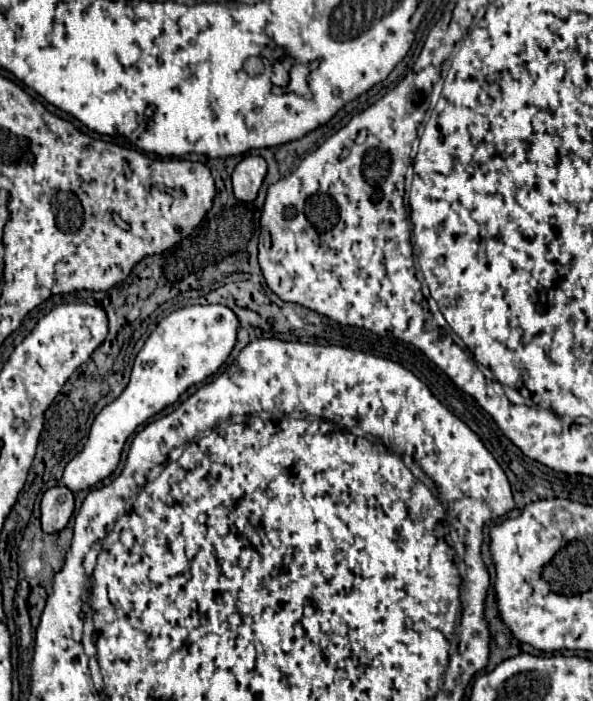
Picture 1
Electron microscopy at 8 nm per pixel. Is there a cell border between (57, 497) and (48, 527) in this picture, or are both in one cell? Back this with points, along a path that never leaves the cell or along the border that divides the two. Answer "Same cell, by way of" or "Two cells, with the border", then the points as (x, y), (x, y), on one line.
Same cell, by way of (47, 511)

